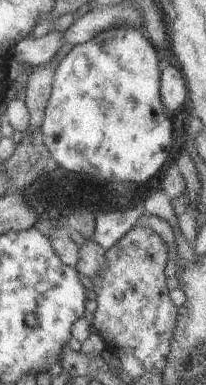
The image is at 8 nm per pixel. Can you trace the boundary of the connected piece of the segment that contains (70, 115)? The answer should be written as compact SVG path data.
M137 27L102 31L88 42L74 45L59 62L50 100L41 124L43 141L58 166L88 174L99 182L146 182L160 172L174 144L172 117L161 99L161 58Z

